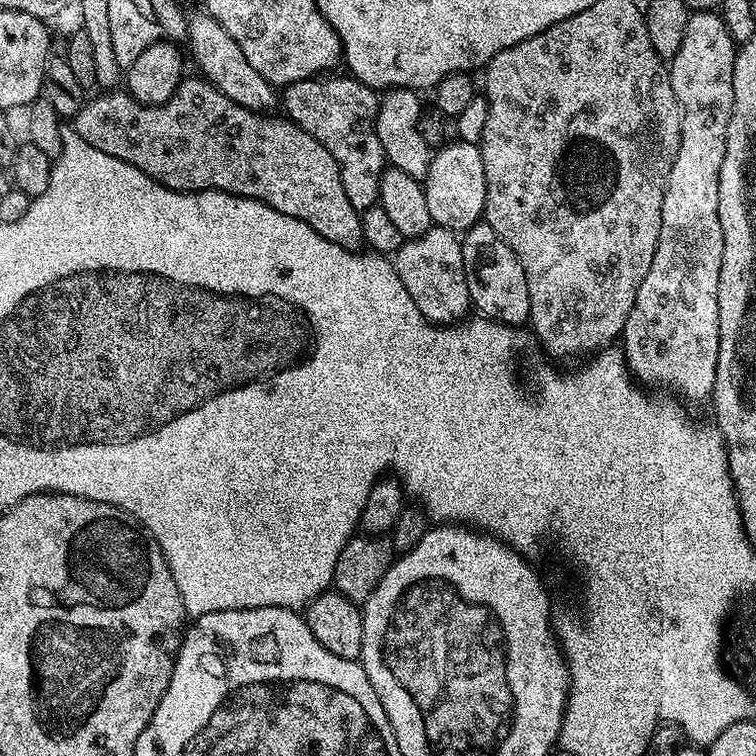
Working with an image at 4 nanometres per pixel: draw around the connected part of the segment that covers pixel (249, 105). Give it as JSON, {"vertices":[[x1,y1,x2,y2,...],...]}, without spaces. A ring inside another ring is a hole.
{"vertices":[[200,10,200,13,194,15,191,13,187,21,186,45,188,44,190,48,190,50,188,49,189,55,191,56,192,54,197,66,201,70,199,73,208,80,209,83,212,83,216,88,222,90,228,98,234,102,238,102,238,104,242,105,244,108,261,114,273,111,275,109,273,107,275,104,277,107,280,100,275,87,266,82,266,80,254,70,252,65,250,65,250,62,246,60,245,55,242,54,238,42,231,38,230,34,226,32,225,27,204,10]]}

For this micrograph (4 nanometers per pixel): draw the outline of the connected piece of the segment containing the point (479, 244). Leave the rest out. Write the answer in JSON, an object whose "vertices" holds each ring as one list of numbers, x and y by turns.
{"vertices":[[483,222,469,228,463,233,460,249,462,250,462,262,466,270,466,290,470,290,472,308,481,317,496,320,499,324,511,324,513,326,527,325,530,314,530,290,526,290,526,274,522,271,522,262,518,262,518,254,498,238,498,233,494,231,494,226]]}

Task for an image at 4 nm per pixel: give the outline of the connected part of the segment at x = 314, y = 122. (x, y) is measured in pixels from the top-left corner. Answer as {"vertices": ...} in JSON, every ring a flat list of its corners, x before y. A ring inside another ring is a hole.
{"vertices":[[332,74,327,78,313,78,311,80,299,80,293,84,283,85,282,88,282,108,284,106,287,119,291,120,293,124,297,124,302,130,306,130,306,134,310,134,318,142,322,142,322,146,326,146,326,150,330,150,330,154,334,154,334,162,338,162,340,167,340,177,342,178,342,190,346,190,346,198,350,198,350,206,354,206,357,212,364,212,368,208,377,207,380,199,380,183,386,167,384,158,384,151,382,150,382,142,378,142,378,130,376,129,376,115,380,109,380,96,377,89,368,88,365,84,358,79,353,78,351,75,343,74,344,76,336,76,340,74]]}

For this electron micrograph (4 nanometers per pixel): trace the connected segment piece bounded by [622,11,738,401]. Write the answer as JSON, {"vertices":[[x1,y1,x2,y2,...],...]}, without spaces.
{"vertices":[[719,11,693,12,689,15,686,38,682,38,682,47,668,64,670,86,674,86,682,113,680,149,674,158,674,166,670,166,670,178,662,198,662,230,658,234,658,250,654,250,650,274,646,274,646,278,642,278,642,286,638,286,638,298,634,298,630,318,626,318,622,333,624,361,628,363,628,371,633,377,645,389,667,390,685,401,707,401,711,397,718,366,718,274,722,270,724,249,722,226,718,218,718,178,722,170,722,158,726,158,726,130,734,106,737,47]]}

